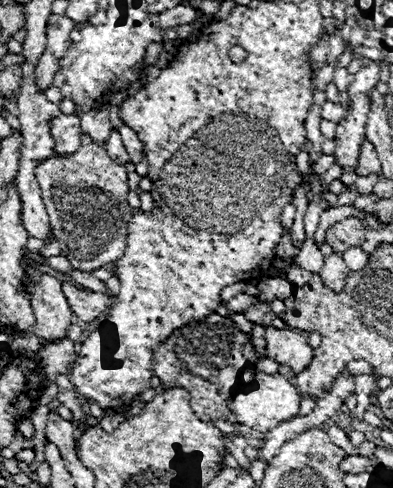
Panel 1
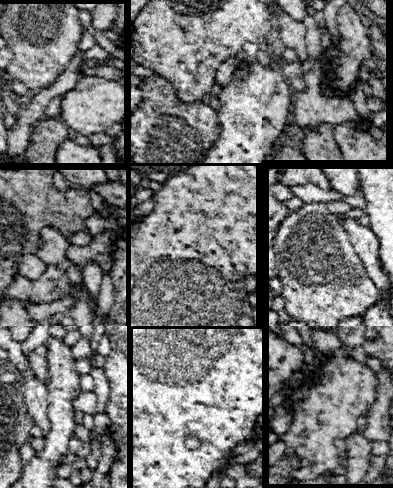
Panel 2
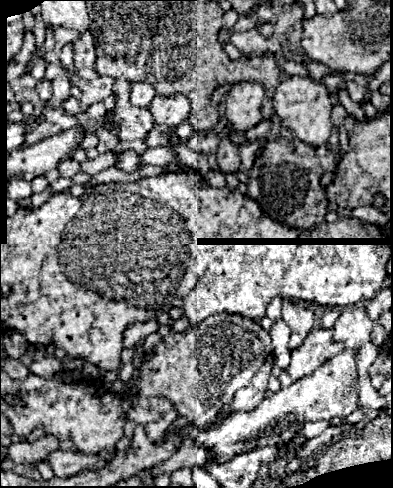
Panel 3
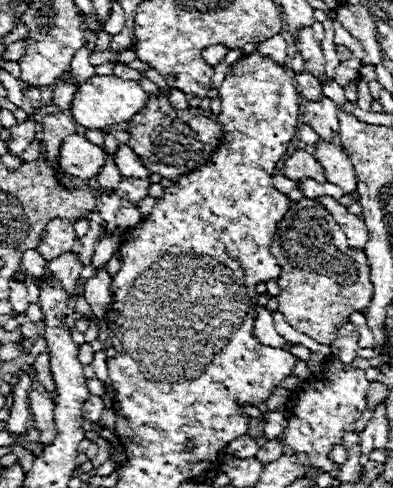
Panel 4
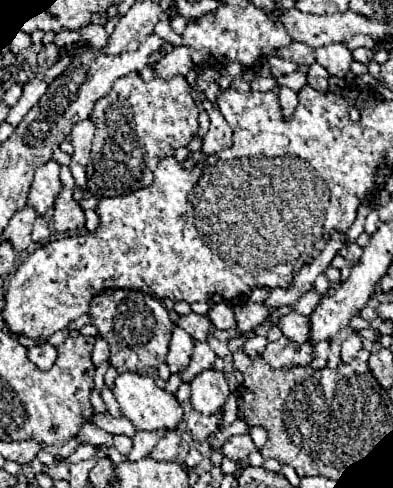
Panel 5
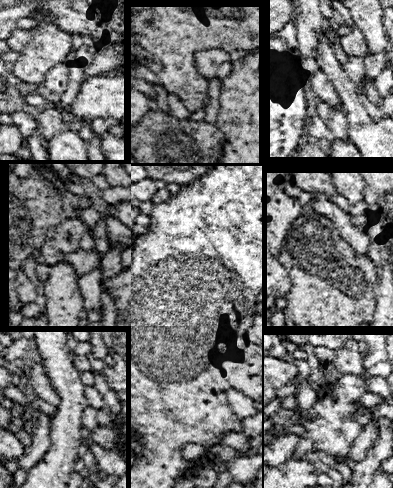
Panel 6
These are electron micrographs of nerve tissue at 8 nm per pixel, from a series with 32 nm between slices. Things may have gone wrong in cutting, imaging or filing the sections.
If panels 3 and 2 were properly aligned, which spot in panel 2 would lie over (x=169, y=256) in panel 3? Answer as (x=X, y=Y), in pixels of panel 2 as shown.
(x=196, y=278)

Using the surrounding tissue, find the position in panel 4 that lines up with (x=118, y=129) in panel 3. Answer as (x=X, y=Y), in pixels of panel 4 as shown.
(x=62, y=294)

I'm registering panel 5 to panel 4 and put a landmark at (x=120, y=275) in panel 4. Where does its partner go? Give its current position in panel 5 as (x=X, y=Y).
(x=270, y=281)

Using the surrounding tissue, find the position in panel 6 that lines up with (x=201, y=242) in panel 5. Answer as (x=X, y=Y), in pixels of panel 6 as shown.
(x=194, y=251)

